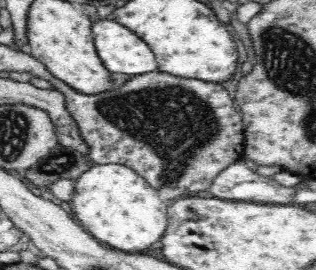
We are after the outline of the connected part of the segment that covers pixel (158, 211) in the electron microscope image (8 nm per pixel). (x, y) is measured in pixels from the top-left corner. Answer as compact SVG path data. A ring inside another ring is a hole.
M118 164L95 165L83 172L75 180L75 189L70 201L74 216L94 238L104 244L127 253L152 250L151 245L161 240L168 224L166 204L160 199L158 191L144 177L132 168Z

